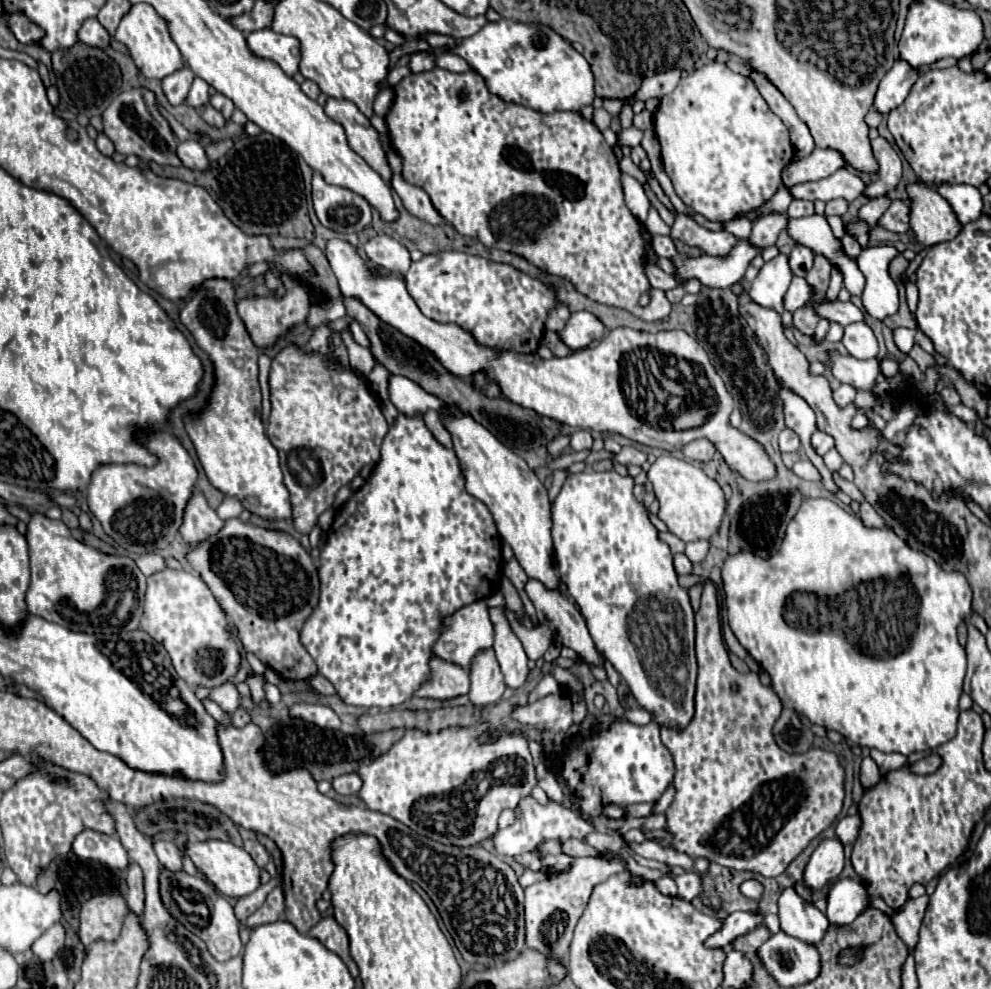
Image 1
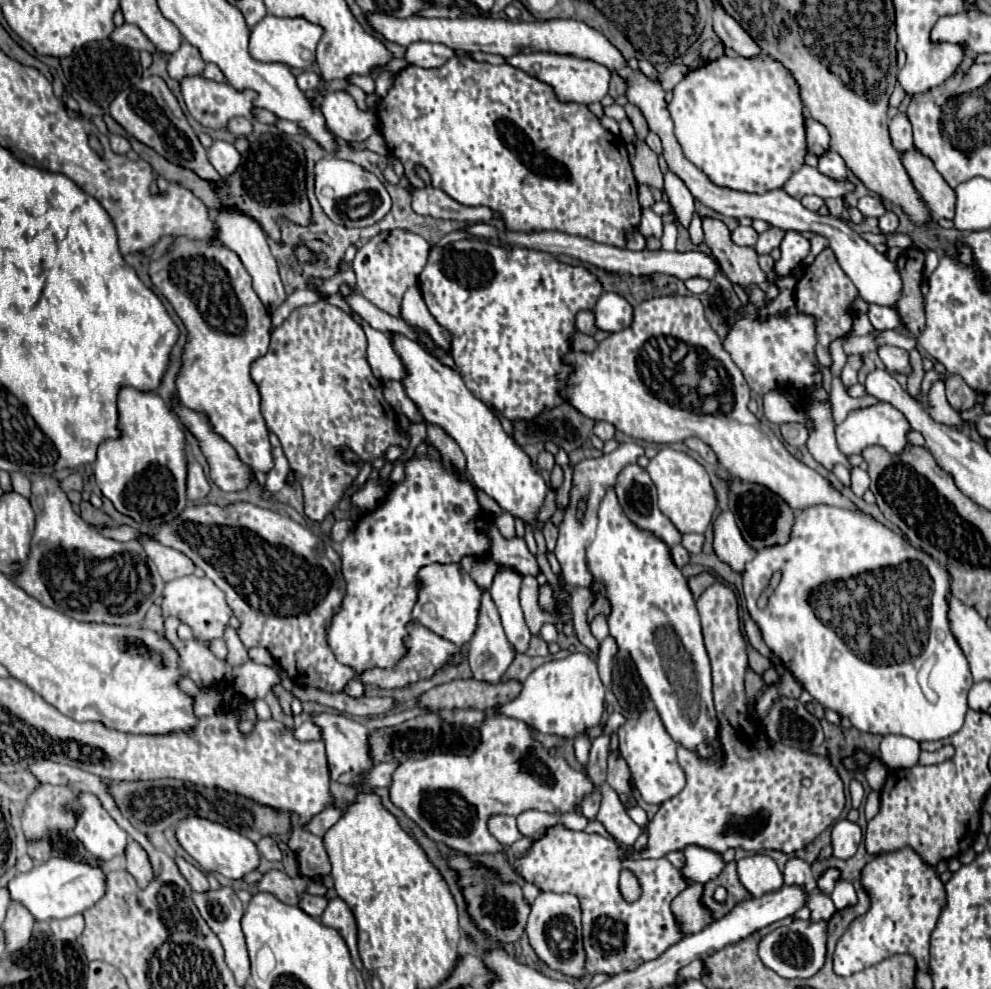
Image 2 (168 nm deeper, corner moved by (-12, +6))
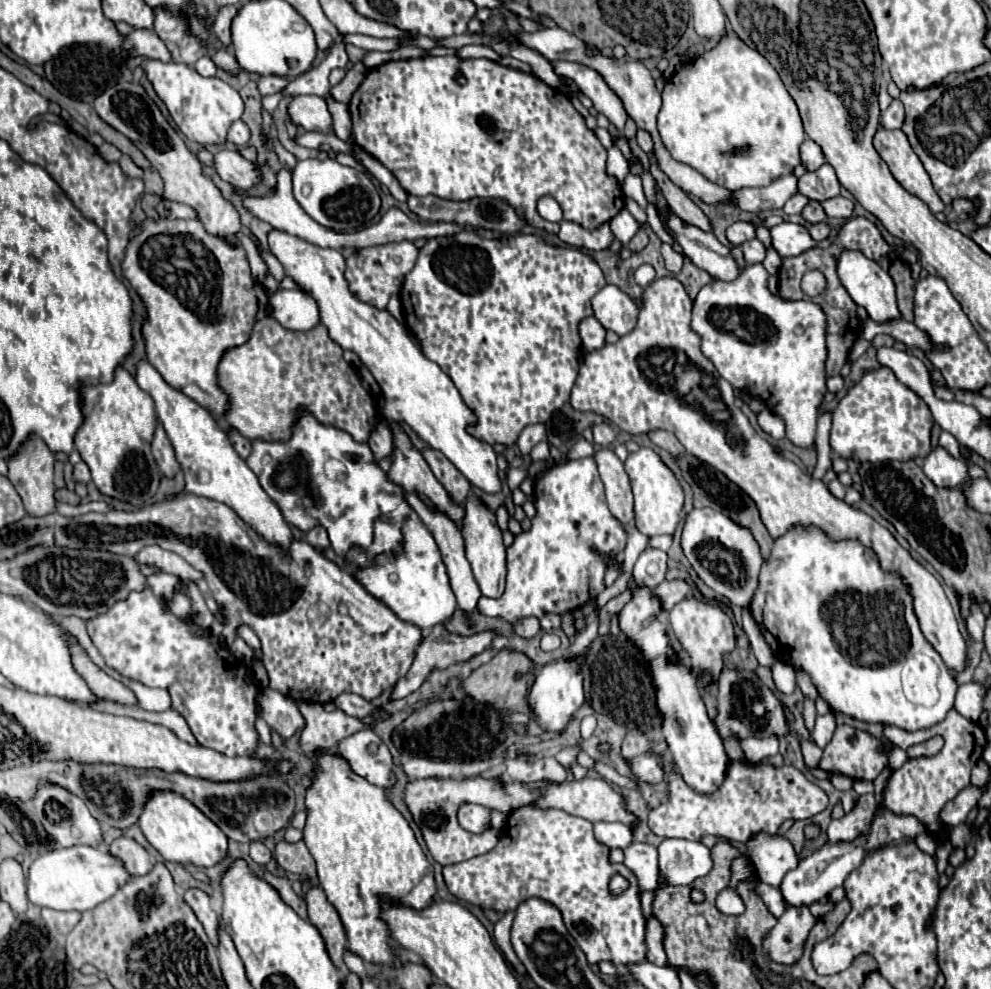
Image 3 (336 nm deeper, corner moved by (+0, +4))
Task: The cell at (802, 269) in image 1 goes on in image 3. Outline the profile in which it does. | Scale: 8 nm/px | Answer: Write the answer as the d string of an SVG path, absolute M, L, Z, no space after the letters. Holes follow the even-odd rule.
M822 221L822 223L816 223L816 225L812 225L810 227L810 235L812 235L812 239L816 239L816 241L824 241L828 235L830 235L830 225L826 223L826 221Z

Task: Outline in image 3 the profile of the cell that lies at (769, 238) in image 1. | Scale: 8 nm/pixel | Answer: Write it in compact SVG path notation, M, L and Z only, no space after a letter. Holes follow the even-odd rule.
M752 239L752 241L746 241L740 245L742 253L744 253L744 261L746 265L754 265L754 263L762 263L764 257L766 257L766 247L758 241L758 239Z

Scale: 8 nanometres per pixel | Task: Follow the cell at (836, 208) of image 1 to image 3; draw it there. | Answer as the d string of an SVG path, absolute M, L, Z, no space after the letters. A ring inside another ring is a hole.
M808 201L808 205L802 209L802 219L808 223L820 223L826 221L826 213L818 201Z

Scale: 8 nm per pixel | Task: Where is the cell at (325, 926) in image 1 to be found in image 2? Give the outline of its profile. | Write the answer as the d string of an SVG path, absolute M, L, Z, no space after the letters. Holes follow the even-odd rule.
M332 899L326 907L326 911L322 913L322 919L320 919L326 927L332 927L336 929L342 939L346 941L348 949L350 949L350 955L352 955L352 961L358 969L362 969L362 961L360 961L360 955L358 955L358 947L356 947L356 919L350 911L350 907L340 899Z

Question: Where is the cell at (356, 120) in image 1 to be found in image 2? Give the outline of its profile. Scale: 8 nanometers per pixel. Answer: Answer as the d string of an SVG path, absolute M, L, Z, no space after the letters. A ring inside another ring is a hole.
M332 91L324 95L322 113L328 129L344 141L362 143L378 129L376 113L362 111L346 91Z

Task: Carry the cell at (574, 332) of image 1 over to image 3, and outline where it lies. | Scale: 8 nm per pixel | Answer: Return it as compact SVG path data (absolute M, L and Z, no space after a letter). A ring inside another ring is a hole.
M606 285L592 297L594 317L606 327L612 329L618 337L628 335L638 321L636 301L616 285Z

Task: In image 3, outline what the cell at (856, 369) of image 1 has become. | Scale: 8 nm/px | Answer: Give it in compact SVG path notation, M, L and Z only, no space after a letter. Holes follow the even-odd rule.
M936 447L926 459L924 459L924 473L936 487L948 487L948 489L960 489L964 483L968 483L966 475L966 463L962 459L954 459L946 449Z

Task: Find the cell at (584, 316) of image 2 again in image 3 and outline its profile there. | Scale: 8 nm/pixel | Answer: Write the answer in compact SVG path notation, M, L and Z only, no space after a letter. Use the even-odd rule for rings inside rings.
M586 317L580 323L580 337L582 337L582 345L588 353L598 351L606 345L606 329L594 317Z

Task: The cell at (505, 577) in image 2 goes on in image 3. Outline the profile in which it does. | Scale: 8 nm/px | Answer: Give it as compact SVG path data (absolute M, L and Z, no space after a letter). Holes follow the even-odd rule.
M472 493L466 497L464 507L466 507L466 523L462 523L462 535L464 535L466 559L472 565L482 595L500 597L506 583L506 547L502 543L502 531L496 525L496 515L480 501L480 497Z

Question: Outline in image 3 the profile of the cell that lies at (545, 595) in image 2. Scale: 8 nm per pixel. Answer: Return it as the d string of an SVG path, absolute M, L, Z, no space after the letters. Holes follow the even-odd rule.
M592 457L570 459L562 465L550 467L540 479L534 481L534 507L536 515L532 517L532 527L514 537L514 543L506 549L506 591L500 599L480 597L478 611L488 617L502 617L510 623L516 623L522 617L542 617L546 613L566 613L574 611L588 601L596 599L596 595L606 587L604 573L618 553L626 547L626 527L610 515L604 485L600 481L596 463Z

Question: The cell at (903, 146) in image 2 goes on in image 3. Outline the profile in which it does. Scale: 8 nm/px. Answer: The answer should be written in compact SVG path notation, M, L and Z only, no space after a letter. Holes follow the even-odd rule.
M894 99L890 103L890 107L884 111L884 115L880 117L880 123L882 127L886 129L896 129L896 127L902 127L904 123L904 105L900 99Z

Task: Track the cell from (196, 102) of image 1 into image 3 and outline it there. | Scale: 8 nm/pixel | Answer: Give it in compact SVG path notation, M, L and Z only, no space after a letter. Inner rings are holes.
M202 57L202 59L198 59L196 65L194 65L194 69L196 69L202 77L214 77L216 71L218 71L218 67L214 65L214 61L212 61L210 57Z

